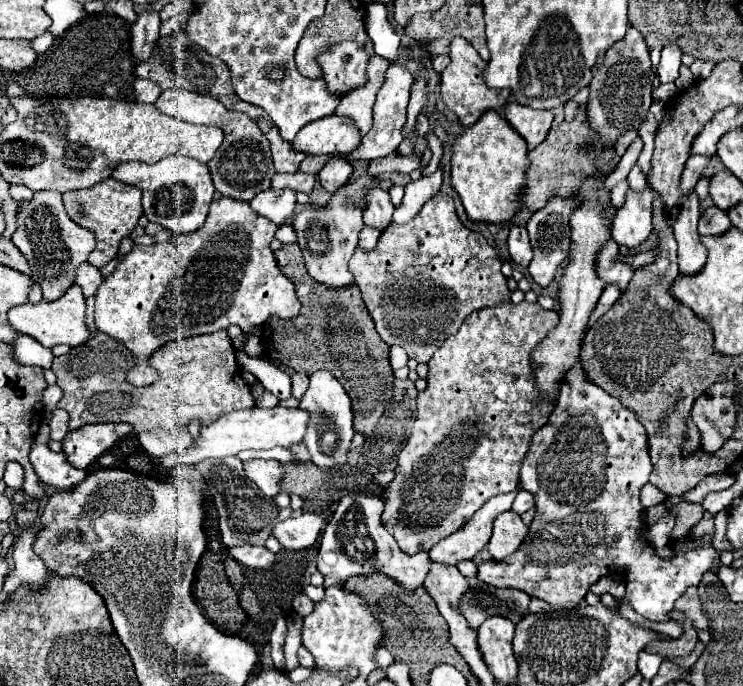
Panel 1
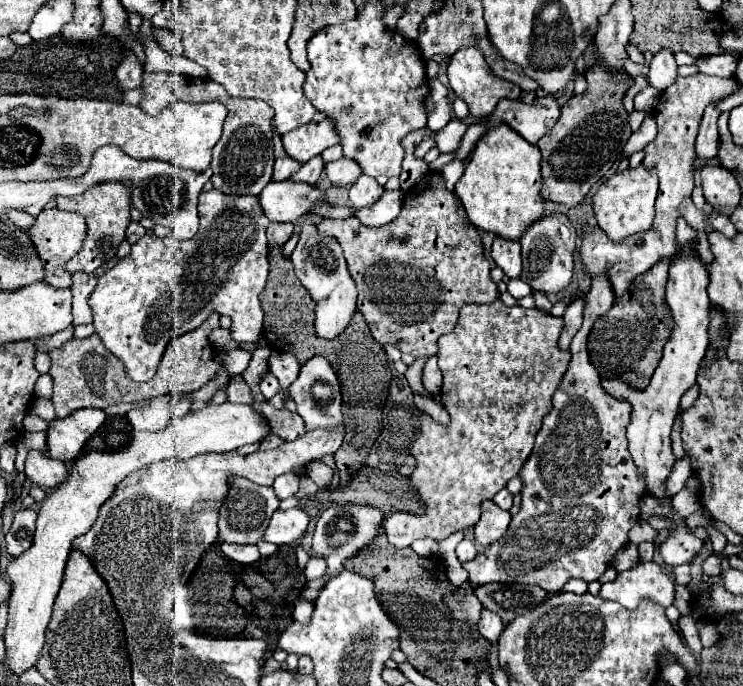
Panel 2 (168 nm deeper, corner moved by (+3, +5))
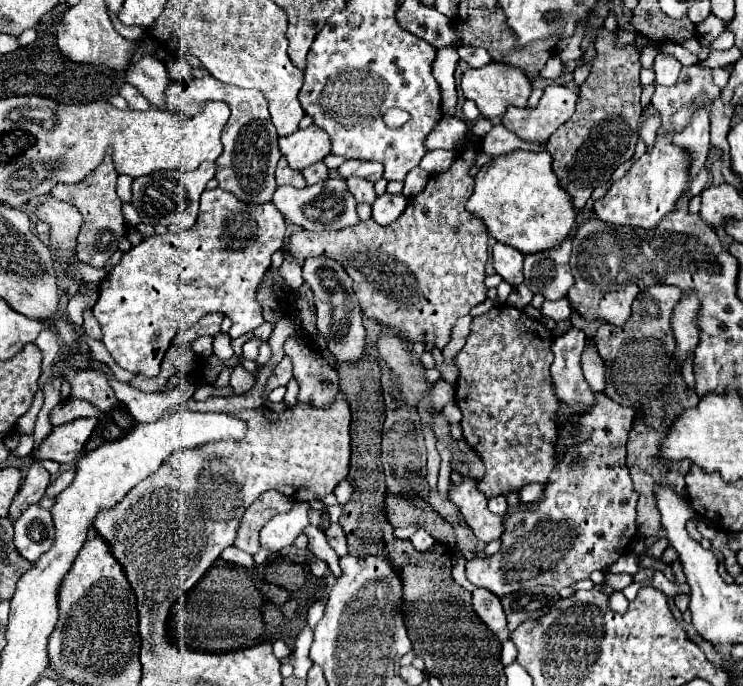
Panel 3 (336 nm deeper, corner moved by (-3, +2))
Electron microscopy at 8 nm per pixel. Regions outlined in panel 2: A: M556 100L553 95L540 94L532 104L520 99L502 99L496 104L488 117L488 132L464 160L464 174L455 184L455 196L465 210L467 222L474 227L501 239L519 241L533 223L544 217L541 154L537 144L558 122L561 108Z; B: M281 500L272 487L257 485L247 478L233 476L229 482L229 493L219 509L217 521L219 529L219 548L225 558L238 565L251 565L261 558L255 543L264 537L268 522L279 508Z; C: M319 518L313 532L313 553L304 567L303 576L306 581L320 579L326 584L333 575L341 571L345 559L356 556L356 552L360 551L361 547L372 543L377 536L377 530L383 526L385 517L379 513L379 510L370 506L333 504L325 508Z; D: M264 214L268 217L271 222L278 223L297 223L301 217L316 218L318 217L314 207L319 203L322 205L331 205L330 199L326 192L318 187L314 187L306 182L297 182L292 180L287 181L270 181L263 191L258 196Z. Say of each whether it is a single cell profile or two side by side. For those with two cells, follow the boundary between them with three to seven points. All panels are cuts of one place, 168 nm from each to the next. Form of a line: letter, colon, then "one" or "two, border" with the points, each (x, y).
A: two, border (489, 128), (506, 125), (526, 141), (536, 145)
B: two, border (220, 542), (237, 544), (254, 544)
C: two, border (312, 553), (315, 553), (326, 563), (326, 571), (320, 579)
D: one

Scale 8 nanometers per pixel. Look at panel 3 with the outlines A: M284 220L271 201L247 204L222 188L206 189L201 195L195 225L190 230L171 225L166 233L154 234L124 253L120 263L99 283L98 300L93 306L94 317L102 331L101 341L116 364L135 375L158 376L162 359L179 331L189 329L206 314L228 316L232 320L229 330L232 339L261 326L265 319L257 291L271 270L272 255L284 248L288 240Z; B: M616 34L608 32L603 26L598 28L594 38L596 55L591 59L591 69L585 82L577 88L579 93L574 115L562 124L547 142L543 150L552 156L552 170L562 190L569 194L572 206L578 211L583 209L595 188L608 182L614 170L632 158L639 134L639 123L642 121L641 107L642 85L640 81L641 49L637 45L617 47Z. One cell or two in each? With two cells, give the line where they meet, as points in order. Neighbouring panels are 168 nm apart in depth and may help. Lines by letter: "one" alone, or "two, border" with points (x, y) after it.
A: one
B: one

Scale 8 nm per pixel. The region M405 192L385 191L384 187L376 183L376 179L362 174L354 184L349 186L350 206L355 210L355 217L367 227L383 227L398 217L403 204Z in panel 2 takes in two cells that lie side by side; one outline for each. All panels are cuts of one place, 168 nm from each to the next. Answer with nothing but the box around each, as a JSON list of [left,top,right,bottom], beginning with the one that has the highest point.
[[349,174,384,210],[355,191,405,227]]

